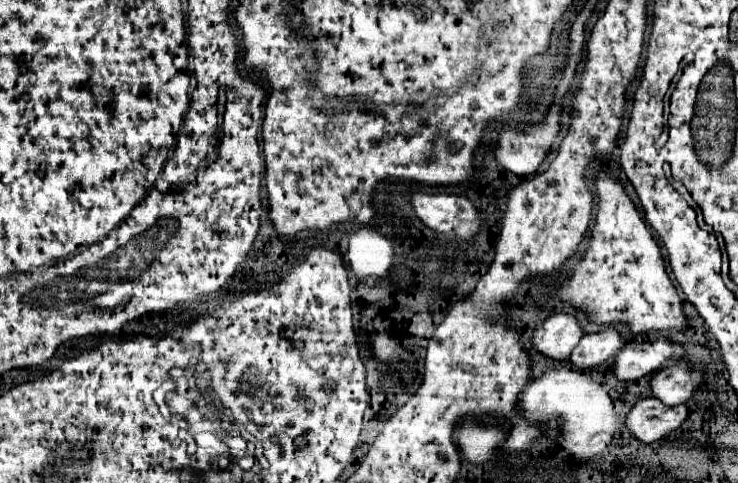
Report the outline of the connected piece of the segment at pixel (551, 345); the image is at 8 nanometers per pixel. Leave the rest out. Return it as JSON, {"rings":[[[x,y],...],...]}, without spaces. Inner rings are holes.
{"rings":[[[557,312],[535,330],[533,346],[553,360],[567,360],[583,336],[585,332],[573,314]]]}

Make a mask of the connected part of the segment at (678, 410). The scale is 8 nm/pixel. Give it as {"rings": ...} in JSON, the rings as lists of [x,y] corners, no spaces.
{"rings":[[[657,398],[639,400],[627,416],[627,428],[641,442],[651,444],[675,432],[689,418],[689,406],[665,406]]]}

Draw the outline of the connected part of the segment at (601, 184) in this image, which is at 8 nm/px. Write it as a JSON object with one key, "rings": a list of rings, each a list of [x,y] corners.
{"rings":[[[609,174],[597,176],[599,212],[591,244],[583,260],[573,268],[573,276],[561,290],[561,300],[581,308],[595,324],[625,322],[631,334],[639,336],[651,330],[683,330],[687,326],[677,296],[661,258],[661,250],[645,228],[637,208],[623,186]]]}

